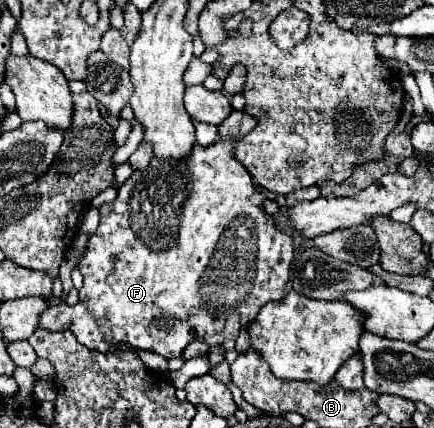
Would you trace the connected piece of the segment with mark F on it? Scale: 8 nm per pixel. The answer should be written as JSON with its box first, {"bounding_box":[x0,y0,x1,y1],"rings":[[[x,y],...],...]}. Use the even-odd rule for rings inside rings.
{"bounding_box":[41,139,295,359],"rings":[[[221,139],[209,147],[201,147],[201,145],[193,145],[191,153],[175,163],[171,163],[169,159],[159,159],[159,157],[151,157],[149,165],[145,169],[135,169],[133,175],[119,187],[117,191],[117,199],[111,203],[101,205],[101,223],[95,235],[89,237],[87,243],[87,251],[79,261],[79,269],[83,273],[83,287],[79,291],[79,301],[77,305],[55,305],[49,307],[43,315],[41,315],[41,327],[49,329],[49,331],[65,331],[69,329],[79,343],[83,343],[89,349],[97,349],[101,353],[105,353],[111,345],[121,345],[127,343],[135,349],[145,349],[145,351],[153,351],[159,353],[165,359],[173,359],[173,357],[181,357],[181,353],[185,351],[185,347],[193,341],[203,341],[209,347],[215,345],[223,345],[225,349],[233,349],[235,347],[235,339],[239,337],[239,331],[243,325],[249,325],[251,321],[255,321],[259,309],[267,303],[267,301],[277,301],[285,295],[285,285],[289,281],[291,275],[291,265],[295,259],[295,245],[291,235],[287,235],[285,231],[277,229],[275,221],[271,215],[265,213],[263,209],[263,201],[265,195],[261,191],[255,189],[251,175],[247,173],[247,169],[235,159],[235,143],[237,139]]]}

